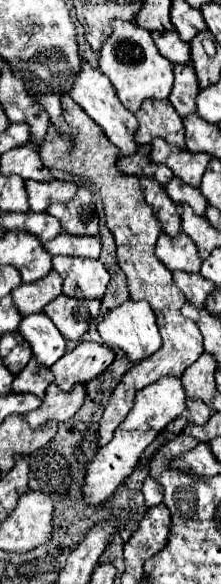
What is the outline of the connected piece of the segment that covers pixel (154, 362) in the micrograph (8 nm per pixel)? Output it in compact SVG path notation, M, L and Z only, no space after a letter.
M65 93L61 97L61 107L63 107L63 117L71 125L71 134L61 134L50 124L41 142L41 157L43 157L43 161L47 157L53 169L61 169L61 171L79 175L103 199L107 227L111 229L111 233L115 237L117 261L127 275L131 299L137 299L137 301L143 299L151 305L151 309L157 317L157 327L159 327L161 339L163 339L163 345L157 353L149 355L145 361L135 363L123 375L123 379L117 383L117 387L109 399L109 405L103 411L101 423L97 427L97 433L99 433L97 445L103 447L113 437L113 431L119 427L119 423L125 419L125 415L131 411L135 393L139 389L145 389L147 385L159 381L161 377L167 377L167 375L181 377L185 373L185 369L203 355L205 349L201 345L201 333L199 333L197 325L181 315L181 305L185 303L185 295L173 283L169 269L165 269L165 265L161 265L161 261L155 257L155 243L161 233L161 223L157 223L153 209L145 203L143 189L139 185L139 177L123 175L115 167L117 147L105 137L105 133L101 133L101 127L91 117L87 117L87 113L69 97L69 93Z

